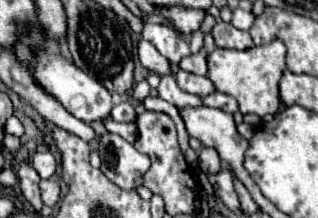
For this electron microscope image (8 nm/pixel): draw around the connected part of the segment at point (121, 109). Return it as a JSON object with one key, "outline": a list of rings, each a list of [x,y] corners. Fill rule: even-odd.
{"outline":[[[121,102],[113,108],[111,118],[117,120],[117,122],[133,122],[137,118],[137,114],[135,114],[135,108],[129,102]]]}

